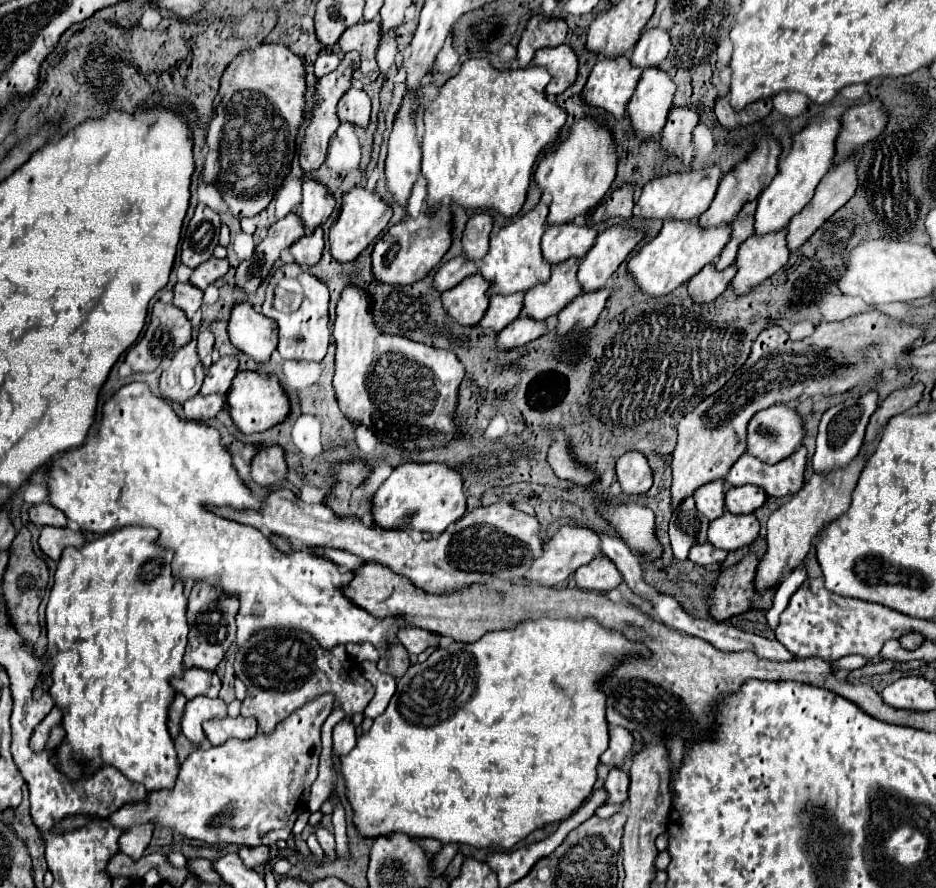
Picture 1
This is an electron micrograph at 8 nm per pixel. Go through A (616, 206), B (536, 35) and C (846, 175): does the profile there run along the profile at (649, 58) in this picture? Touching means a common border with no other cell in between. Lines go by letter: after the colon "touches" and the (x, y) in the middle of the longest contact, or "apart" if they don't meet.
A: apart
B: apart
C: apart

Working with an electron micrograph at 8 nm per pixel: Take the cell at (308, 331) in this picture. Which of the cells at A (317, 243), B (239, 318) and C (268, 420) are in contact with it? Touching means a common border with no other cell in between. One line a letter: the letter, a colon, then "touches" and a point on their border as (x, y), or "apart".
A: touches (301, 267)
B: touches (276, 325)
C: apart

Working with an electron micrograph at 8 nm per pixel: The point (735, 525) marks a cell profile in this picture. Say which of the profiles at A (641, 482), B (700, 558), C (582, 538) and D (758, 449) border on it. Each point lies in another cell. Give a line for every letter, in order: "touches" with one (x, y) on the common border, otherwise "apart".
A: apart
B: touches (716, 546)
C: apart
D: apart

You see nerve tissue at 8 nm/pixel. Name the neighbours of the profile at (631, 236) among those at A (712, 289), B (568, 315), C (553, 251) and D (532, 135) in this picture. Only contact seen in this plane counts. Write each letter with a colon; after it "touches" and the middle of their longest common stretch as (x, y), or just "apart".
A: apart
B: touches (593, 290)
C: touches (590, 248)
D: apart

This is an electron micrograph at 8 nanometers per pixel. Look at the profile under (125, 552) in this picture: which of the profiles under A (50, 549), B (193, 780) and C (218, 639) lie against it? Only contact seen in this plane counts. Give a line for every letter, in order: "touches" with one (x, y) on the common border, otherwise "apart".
A: touches (70, 545)
B: touches (168, 787)
C: touches (187, 635)

